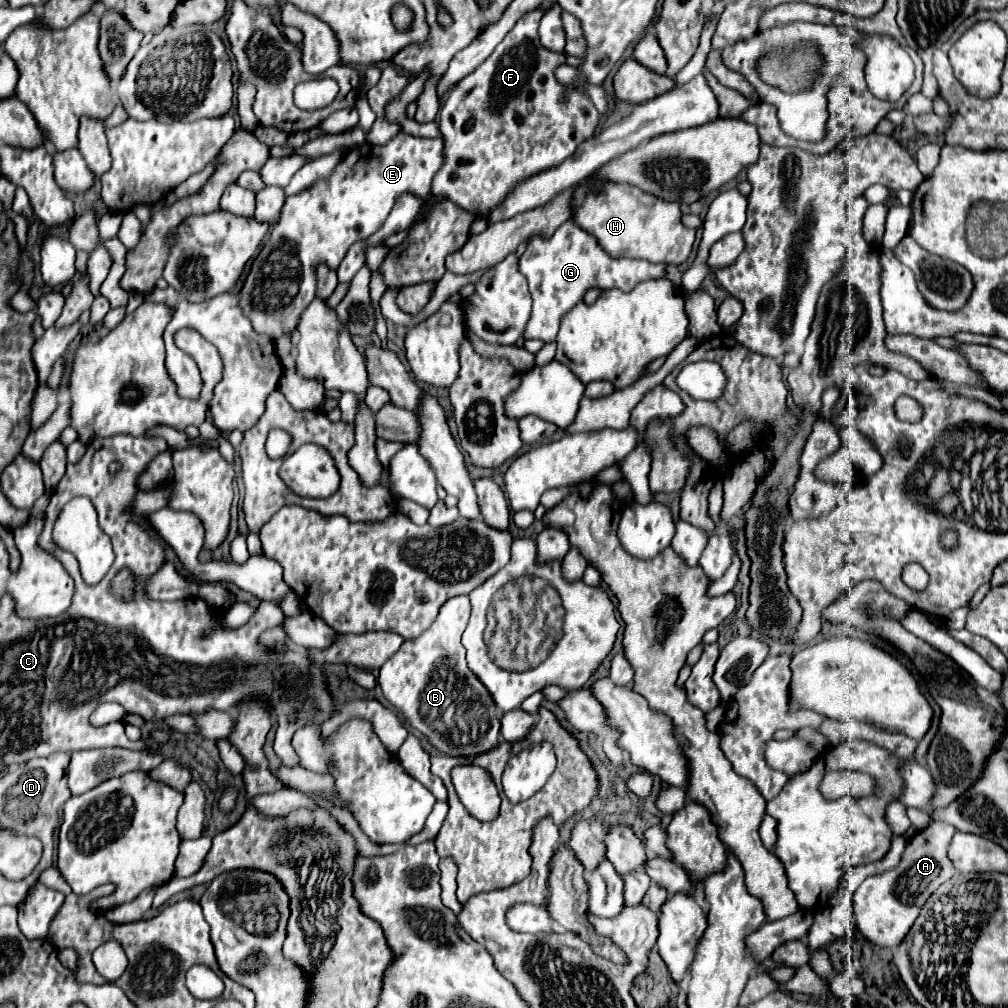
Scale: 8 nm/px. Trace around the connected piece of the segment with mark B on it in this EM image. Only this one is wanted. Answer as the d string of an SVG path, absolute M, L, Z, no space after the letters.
M452 597L448 599L436 617L436 621L414 641L404 641L402 647L380 667L380 689L388 703L392 703L404 719L418 729L432 747L452 757L476 757L492 747L498 747L500 719L496 717L496 705L488 693L488 689L478 681L476 675L466 665L466 651L460 643L460 637L470 619L470 599L468 597Z

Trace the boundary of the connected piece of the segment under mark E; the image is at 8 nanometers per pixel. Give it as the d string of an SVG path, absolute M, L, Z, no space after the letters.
M398 133L392 141L388 141L382 147L364 143L348 149L330 177L318 179L298 195L286 197L280 219L272 225L270 241L258 253L256 261L252 263L252 271L240 291L240 307L244 315L252 321L252 327L258 333L270 335L272 339L278 339L282 333L292 333L304 307L308 307L308 303L316 297L318 263L326 263L330 269L336 271L352 243L366 239L368 235L376 233L382 227L400 195L412 193L426 201L432 193L432 179L442 165L444 165L444 147L440 139Z

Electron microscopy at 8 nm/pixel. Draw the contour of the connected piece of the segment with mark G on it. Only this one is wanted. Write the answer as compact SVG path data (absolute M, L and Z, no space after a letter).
M568 219L562 227L556 229L552 237L530 239L524 255L518 261L518 269L528 279L528 287L534 299L532 317L526 325L524 339L540 339L544 343L552 343L556 341L562 317L578 301L582 301L586 289L618 287L622 291L632 291L640 281L664 277L666 265L652 265L638 259L614 259L598 245L590 233L582 231L572 219Z

